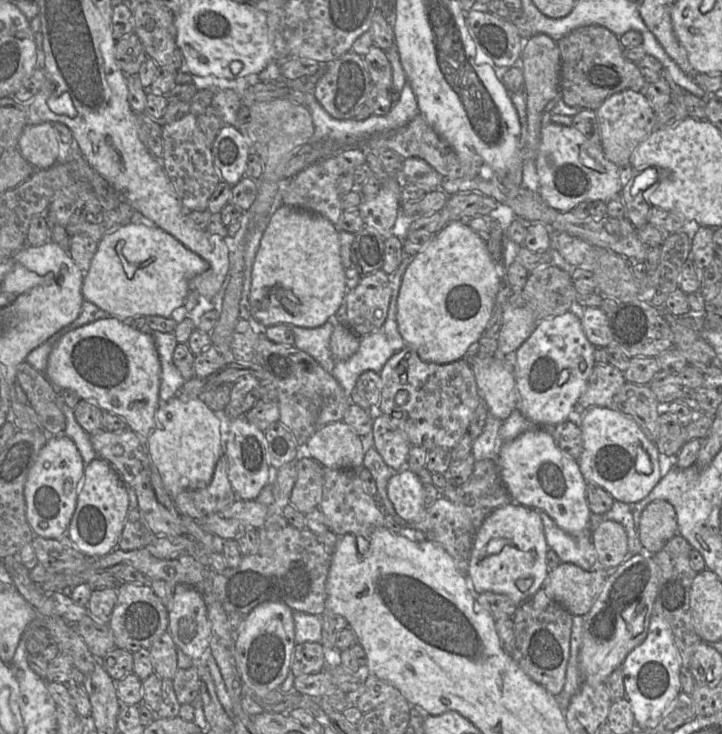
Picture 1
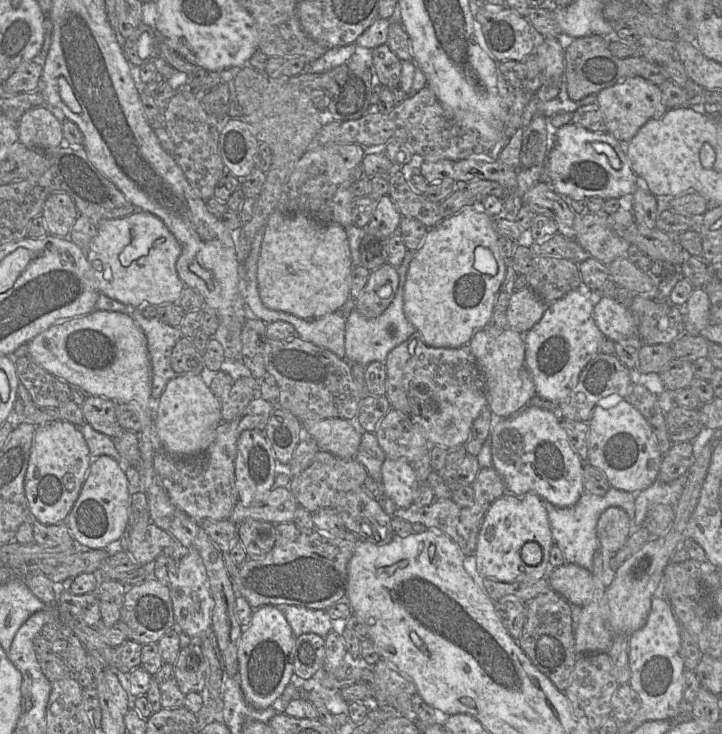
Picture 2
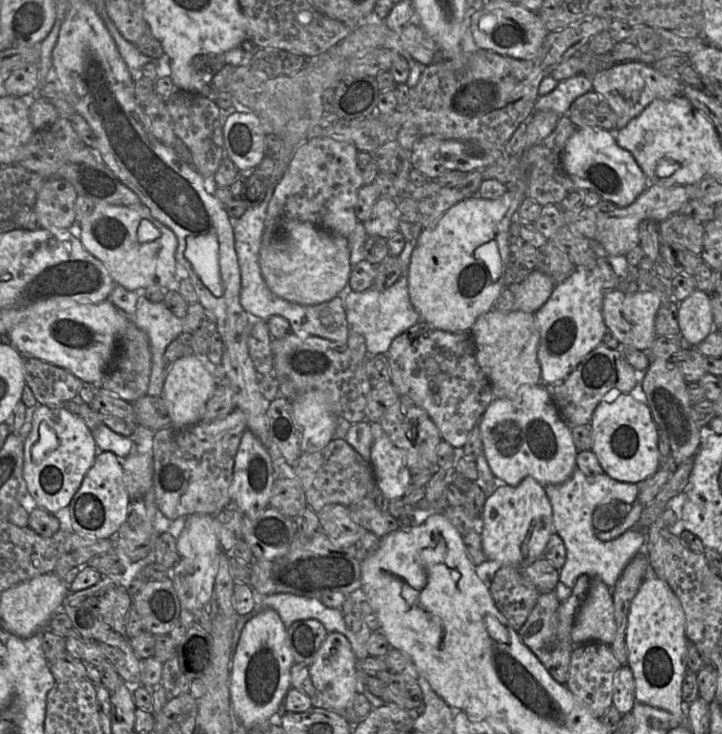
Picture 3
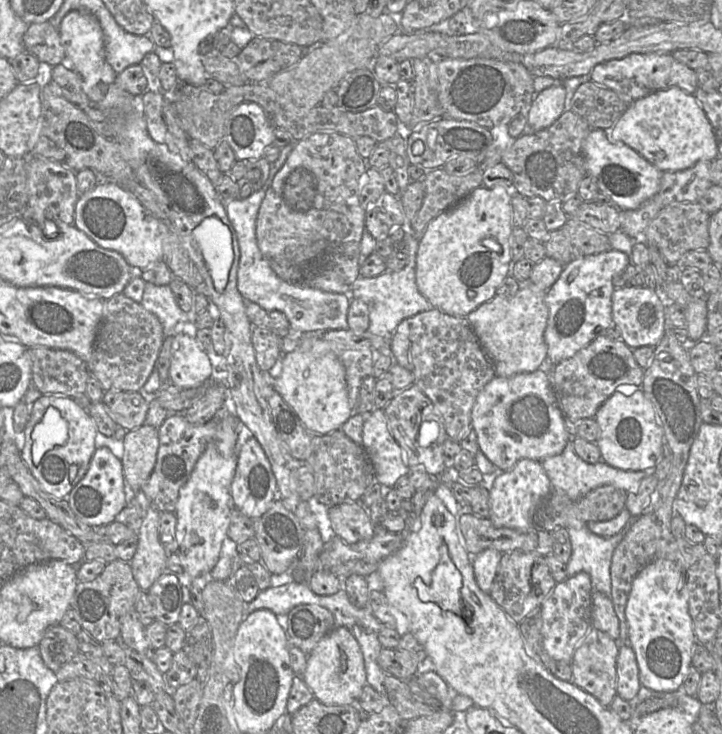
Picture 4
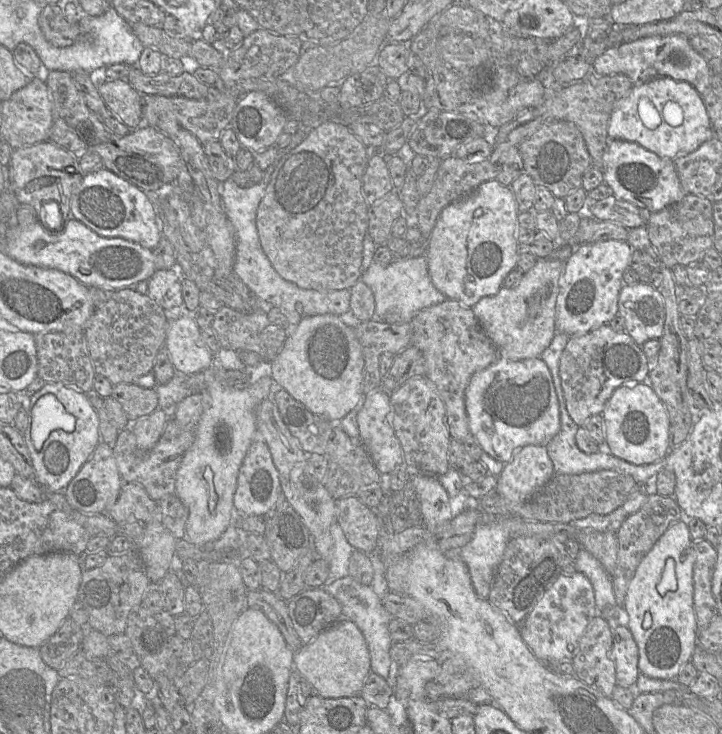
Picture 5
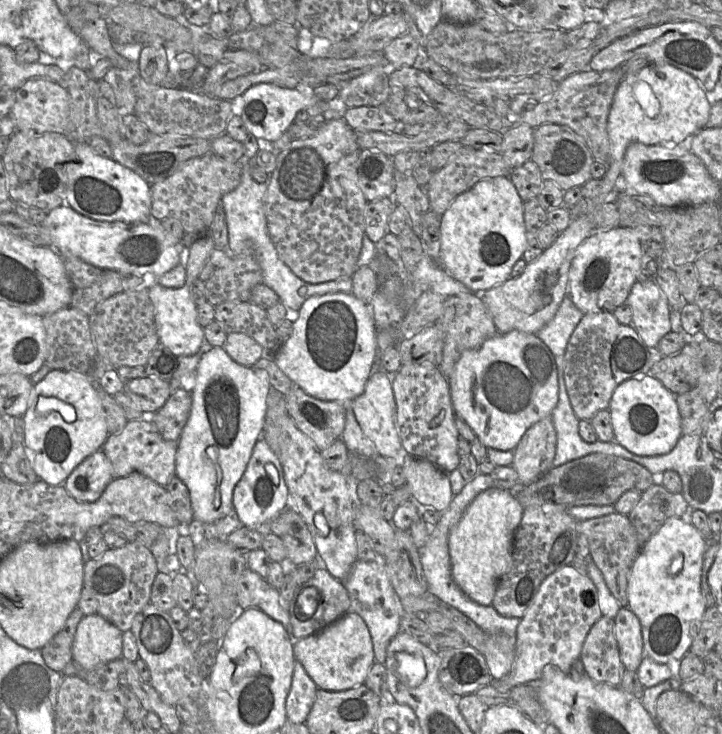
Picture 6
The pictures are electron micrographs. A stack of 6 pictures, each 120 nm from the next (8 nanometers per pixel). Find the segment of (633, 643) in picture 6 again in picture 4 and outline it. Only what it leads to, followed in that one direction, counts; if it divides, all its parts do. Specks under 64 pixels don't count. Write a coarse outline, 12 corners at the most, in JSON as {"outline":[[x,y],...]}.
{"outline":[[621,644],[616,694],[630,701],[640,686],[635,653]]}

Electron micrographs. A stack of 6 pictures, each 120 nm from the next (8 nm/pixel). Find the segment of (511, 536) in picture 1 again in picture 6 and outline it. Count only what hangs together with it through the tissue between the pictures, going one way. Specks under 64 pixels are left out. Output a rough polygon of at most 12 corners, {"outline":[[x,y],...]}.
{"outline":[[552,417],[530,426],[511,466],[529,485],[553,466],[557,435]]}

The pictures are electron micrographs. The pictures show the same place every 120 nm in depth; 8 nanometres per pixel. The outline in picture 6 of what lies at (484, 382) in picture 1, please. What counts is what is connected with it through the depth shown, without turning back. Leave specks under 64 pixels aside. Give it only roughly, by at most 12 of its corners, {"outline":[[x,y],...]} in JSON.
{"outline":[[590,212],[517,278],[475,295],[498,333],[536,334],[567,295]]}

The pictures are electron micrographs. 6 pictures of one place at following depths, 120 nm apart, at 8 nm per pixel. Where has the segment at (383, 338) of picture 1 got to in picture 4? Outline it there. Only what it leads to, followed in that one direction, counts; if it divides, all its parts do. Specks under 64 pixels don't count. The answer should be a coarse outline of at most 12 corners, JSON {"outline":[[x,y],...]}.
{"outline":[[404,214],[407,263],[359,276],[351,297],[368,331],[390,340],[406,318],[433,308],[416,284],[419,241]]}

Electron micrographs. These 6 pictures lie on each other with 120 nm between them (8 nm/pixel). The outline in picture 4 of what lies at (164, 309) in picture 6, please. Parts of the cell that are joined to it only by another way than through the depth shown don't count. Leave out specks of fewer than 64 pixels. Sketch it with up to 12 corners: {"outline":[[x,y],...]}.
{"outline":[[193,333],[172,342],[170,383],[195,388],[212,365]]}

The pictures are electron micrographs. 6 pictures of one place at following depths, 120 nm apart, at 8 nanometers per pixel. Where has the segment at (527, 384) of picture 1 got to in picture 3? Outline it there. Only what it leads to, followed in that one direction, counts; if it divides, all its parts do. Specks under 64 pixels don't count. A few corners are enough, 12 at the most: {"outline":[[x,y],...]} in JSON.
{"outline":[[591,270],[536,312],[541,383],[564,380],[608,330]]}

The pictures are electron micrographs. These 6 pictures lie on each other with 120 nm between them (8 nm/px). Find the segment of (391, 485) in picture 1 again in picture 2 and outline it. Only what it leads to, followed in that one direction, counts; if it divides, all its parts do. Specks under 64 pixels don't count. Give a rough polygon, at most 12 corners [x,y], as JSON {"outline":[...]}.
{"outline":[[387,457],[382,484],[398,508],[411,506],[420,486],[413,465]]}

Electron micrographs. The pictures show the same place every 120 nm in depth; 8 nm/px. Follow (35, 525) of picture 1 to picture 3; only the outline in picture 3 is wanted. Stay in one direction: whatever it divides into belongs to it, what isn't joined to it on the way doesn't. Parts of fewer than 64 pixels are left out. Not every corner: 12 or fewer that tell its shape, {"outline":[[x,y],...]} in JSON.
{"outline":[[38,402],[24,440],[35,506],[68,507],[96,456],[78,415]]}

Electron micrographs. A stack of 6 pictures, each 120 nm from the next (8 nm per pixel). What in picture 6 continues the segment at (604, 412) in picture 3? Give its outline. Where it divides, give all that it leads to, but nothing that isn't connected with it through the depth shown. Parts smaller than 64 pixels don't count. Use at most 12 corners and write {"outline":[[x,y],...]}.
{"outline":[[651,374],[619,384],[614,440],[666,454],[682,436],[675,395]]}

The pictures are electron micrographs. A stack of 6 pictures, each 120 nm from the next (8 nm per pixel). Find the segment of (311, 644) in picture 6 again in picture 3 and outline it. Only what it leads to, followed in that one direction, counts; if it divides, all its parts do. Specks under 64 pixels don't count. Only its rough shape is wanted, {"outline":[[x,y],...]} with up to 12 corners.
{"outline":[[327,634],[308,666],[312,707],[344,710],[358,693],[349,640]]}

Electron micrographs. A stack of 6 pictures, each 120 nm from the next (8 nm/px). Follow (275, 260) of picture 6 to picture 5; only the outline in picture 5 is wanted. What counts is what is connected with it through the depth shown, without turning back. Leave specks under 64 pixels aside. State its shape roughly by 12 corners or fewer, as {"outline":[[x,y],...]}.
{"outline":[[273,164],[258,184],[223,182],[224,213],[236,234],[233,270],[292,325],[350,311],[349,289],[300,288],[262,249],[257,210]]}

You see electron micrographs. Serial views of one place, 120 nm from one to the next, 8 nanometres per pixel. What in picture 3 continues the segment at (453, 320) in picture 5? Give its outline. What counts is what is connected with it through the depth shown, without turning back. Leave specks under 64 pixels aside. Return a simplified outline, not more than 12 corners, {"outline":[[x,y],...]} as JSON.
{"outline":[[420,320],[386,356],[398,394],[461,451],[493,399],[470,332]]}

